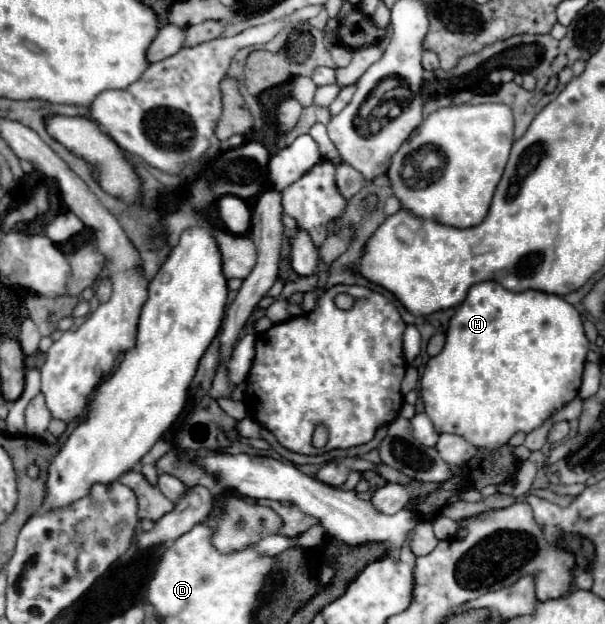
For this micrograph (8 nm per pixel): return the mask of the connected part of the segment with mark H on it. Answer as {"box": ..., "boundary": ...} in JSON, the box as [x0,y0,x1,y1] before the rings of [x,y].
{"box":[421,281,589,449],"boundary":[[[497,281],[477,283],[477,285],[473,285],[469,289],[467,299],[457,307],[455,315],[451,317],[447,333],[445,333],[445,347],[443,347],[443,351],[427,361],[425,371],[421,375],[421,399],[423,399],[423,405],[425,405],[425,413],[433,421],[433,427],[435,427],[437,433],[455,433],[455,435],[461,435],[463,439],[467,439],[469,443],[473,443],[475,447],[497,449],[497,447],[505,445],[519,431],[523,431],[523,433],[535,431],[547,419],[551,419],[557,411],[561,411],[571,399],[577,397],[579,387],[581,387],[581,375],[583,375],[583,365],[585,365],[587,351],[589,351],[589,341],[587,341],[587,337],[583,333],[581,315],[563,297],[549,295],[549,293],[543,293],[543,291],[533,291],[533,289],[515,293],[515,291],[509,291],[509,289],[501,287]]]}

